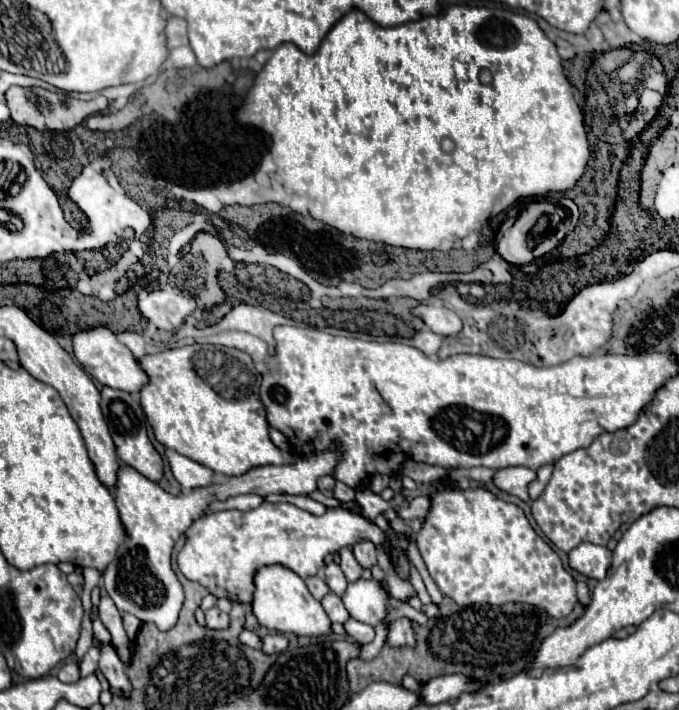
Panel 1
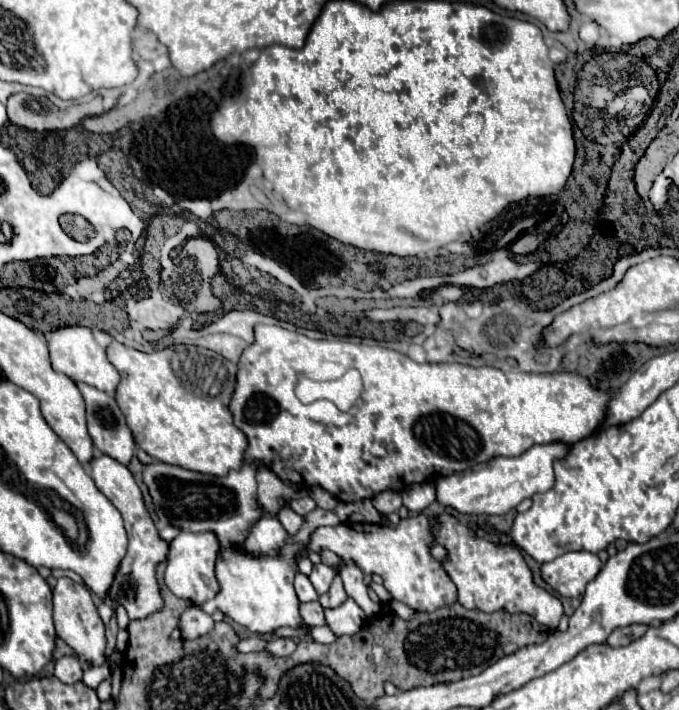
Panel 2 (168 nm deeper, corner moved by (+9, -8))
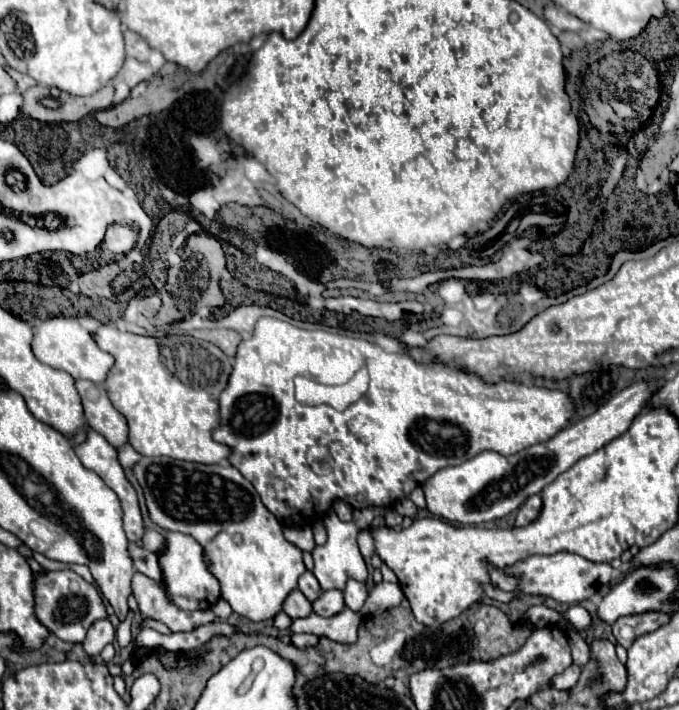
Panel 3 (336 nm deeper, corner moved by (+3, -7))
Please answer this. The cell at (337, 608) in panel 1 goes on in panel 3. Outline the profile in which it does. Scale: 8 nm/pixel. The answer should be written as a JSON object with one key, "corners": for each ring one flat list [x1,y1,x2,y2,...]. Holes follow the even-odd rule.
{"corners":[[295,589,283,601,283,613,287,613,293,619,295,617,303,617,303,615,311,615,313,613,311,611,311,601,299,589]]}

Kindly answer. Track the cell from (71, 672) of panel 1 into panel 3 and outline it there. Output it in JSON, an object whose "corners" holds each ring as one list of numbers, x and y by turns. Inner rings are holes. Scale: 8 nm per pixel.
{"corners":[[99,619,95,621,89,631,87,631,87,637,83,641,83,649,89,657,97,657,101,653,101,649,111,643,115,639,115,629,111,625,109,619]]}

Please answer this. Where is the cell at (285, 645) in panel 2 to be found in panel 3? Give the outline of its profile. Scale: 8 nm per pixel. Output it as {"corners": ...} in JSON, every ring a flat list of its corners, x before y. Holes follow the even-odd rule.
{"corners":[[299,633,299,635,291,635,291,643,299,649,305,649,305,647,313,647,319,643,319,635,313,635,313,633]]}

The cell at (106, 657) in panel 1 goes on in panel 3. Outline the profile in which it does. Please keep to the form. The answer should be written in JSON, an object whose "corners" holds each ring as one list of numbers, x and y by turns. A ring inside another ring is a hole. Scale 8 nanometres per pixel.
{"corners":[[71,569,63,571,47,571,33,573,33,593,35,593,35,617,39,623,43,623,51,633,55,633,59,639,69,643,81,643,87,635,87,629,97,621,105,619,105,605,103,599,93,583,87,583,83,577,79,577]]}

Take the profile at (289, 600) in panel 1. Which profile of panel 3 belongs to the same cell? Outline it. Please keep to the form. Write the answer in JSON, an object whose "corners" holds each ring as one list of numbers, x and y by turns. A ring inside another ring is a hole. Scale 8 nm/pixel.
{"corners":[[143,457,133,465,133,475,139,481,149,517,165,531,179,531,191,535,201,547,209,563,209,571,221,583,221,597,229,601,235,613,251,621,273,619,283,605,283,599,297,587,299,575,305,571,301,549,285,541,281,523,263,507,259,493,251,483,231,465,203,465,171,457]]}

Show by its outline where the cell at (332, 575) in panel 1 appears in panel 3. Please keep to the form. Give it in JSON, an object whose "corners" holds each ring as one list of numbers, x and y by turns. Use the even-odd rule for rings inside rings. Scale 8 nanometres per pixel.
{"corners":[[371,507,371,509,361,509,355,511,355,519,351,523,343,523,333,511,327,513,325,517,325,527,327,527,327,543,325,545,315,545,315,549,311,551,313,561,315,561,315,569,313,575,317,577,319,585,323,591,329,589,339,589,343,591,347,579,357,579,360,582,367,580,367,565,365,559,357,547,357,533,361,529,367,529,371,525,371,521,375,519,377,513,385,513,387,509,379,509,379,507]]}

